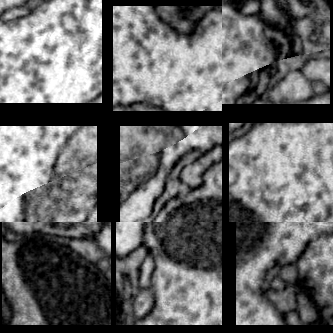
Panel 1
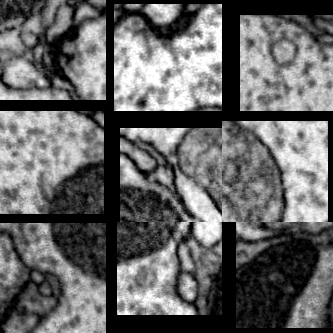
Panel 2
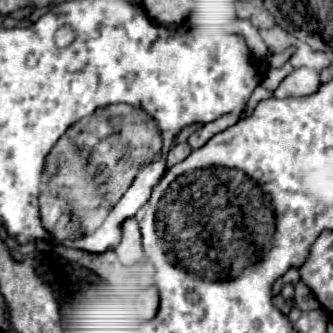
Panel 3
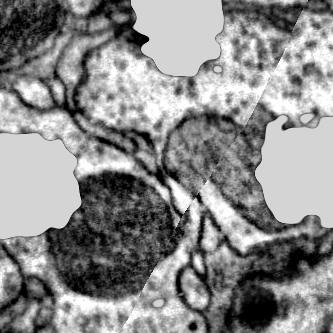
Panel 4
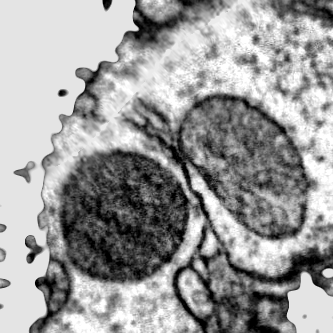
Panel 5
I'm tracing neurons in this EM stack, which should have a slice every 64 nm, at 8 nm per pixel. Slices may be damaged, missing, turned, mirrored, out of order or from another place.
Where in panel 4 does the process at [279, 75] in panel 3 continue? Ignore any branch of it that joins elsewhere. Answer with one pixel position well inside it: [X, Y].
[57, 87]

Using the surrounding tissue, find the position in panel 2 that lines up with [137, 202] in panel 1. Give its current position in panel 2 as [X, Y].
[200, 198]

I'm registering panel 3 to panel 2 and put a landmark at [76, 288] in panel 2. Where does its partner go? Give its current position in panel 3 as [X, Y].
[251, 287]

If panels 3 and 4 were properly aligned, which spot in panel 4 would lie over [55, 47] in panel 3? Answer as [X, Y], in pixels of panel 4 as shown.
[270, 59]

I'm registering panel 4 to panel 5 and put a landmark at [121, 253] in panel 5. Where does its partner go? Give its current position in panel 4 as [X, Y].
[107, 271]

